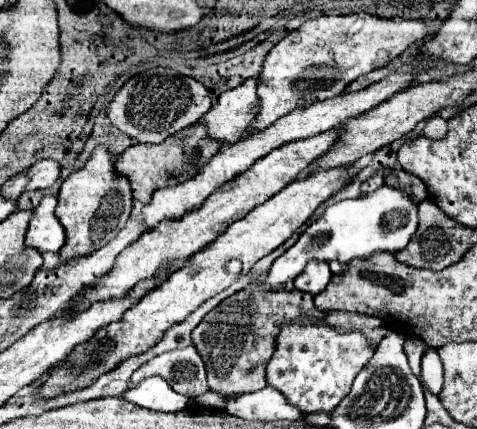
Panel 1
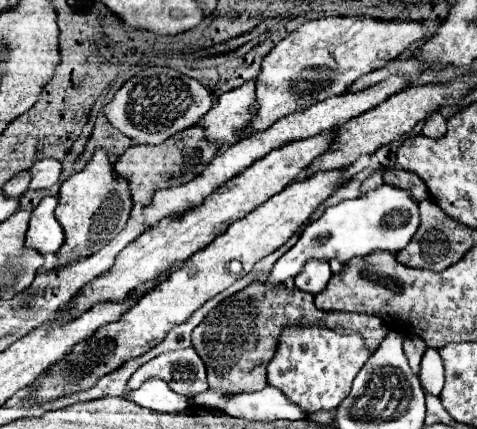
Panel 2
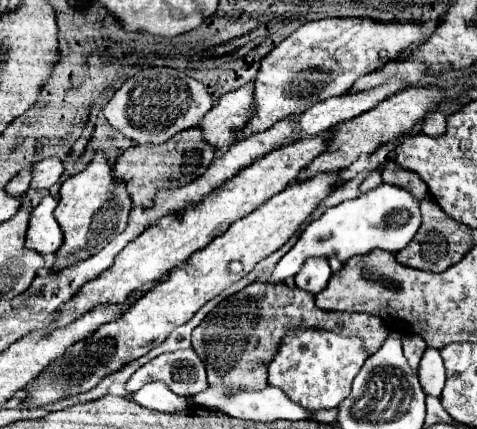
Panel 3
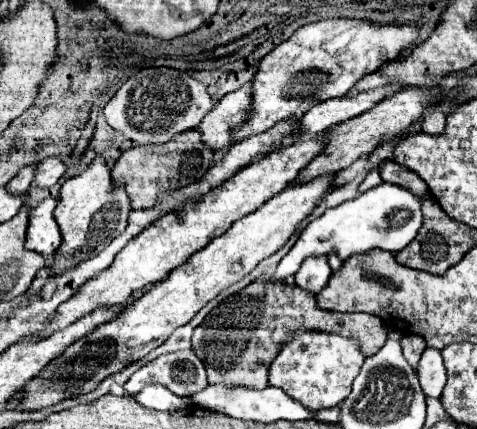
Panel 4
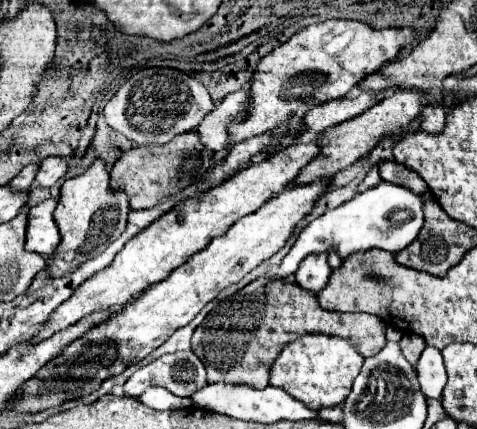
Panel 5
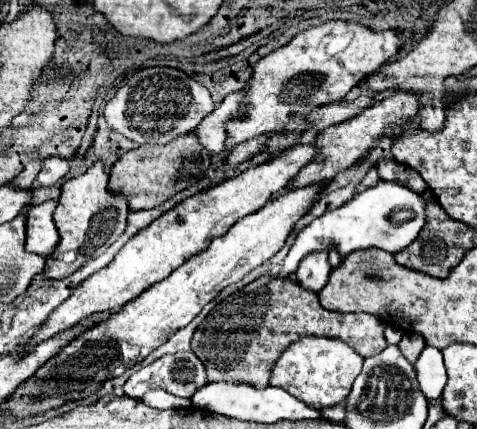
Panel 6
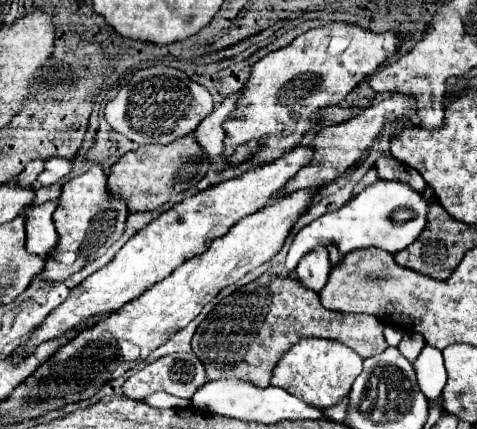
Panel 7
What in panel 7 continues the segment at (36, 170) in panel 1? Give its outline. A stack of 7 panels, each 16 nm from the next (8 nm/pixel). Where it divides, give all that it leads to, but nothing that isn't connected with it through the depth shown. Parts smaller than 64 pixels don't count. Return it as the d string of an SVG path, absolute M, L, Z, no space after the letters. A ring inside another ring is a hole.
M48 158L44 172L38 176L40 186L52 186L60 178L64 178L72 170L72 164L68 158Z

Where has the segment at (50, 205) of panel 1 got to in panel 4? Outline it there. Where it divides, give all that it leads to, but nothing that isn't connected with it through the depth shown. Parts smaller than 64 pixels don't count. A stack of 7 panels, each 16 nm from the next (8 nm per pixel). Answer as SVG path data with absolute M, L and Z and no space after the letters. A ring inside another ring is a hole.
M46 198L36 208L30 208L28 232L26 232L26 248L28 250L48 256L48 254L54 254L56 248L60 246L62 234L60 234L58 224L54 222L56 204L58 202L54 198Z

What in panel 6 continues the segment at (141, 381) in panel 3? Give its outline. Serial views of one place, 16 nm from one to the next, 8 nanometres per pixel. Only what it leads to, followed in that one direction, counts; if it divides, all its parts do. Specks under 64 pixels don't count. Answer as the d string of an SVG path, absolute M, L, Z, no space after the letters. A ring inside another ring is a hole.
M176 352L134 372L124 388L128 398L140 400L148 390L162 388L174 396L190 398L206 382L206 370L192 352Z

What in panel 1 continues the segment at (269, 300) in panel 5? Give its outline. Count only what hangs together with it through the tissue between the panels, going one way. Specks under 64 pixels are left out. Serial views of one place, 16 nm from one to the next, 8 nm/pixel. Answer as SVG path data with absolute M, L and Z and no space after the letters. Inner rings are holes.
M252 284L234 296L222 300L212 312L192 332L192 346L198 350L206 364L208 386L224 396L236 396L242 392L256 392L266 386L266 364L276 348L276 336L280 334L280 324L284 320L298 320L306 316L310 320L322 320L344 332L360 332L366 336L368 344L376 348L386 336L388 328L376 316L352 314L352 312L320 312L314 306L314 296L294 288L264 288L262 284Z

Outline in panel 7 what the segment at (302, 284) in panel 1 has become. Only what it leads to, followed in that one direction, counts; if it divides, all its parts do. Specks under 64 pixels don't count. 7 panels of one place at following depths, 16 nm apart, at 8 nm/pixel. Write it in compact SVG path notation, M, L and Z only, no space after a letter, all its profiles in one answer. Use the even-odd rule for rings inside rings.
M318 248L314 252L308 252L308 256L304 256L300 260L296 274L304 286L308 286L314 292L320 292L328 280L330 268L332 268L332 264L328 260L328 250Z

